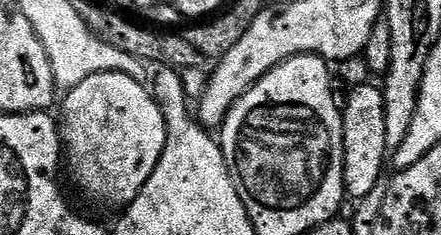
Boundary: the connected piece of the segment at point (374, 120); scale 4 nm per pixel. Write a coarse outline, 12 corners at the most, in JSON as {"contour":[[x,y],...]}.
{"contour":[[354,86],[342,110],[344,192],[380,186],[389,148],[383,92]]}

